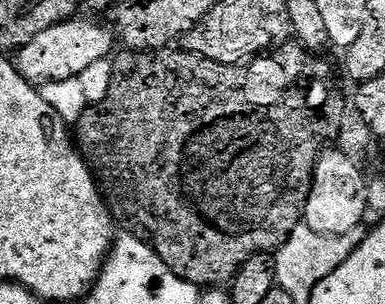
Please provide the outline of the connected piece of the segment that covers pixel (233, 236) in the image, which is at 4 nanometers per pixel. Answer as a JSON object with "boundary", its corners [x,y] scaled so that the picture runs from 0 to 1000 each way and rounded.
{"boundary":[[[436,155],[319,168],[309,191],[301,184],[288,201],[294,273],[283,273],[283,313],[273,313],[262,339],[229,345],[210,391],[192,401],[190,461],[247,579],[247,605],[278,664],[296,737],[306,750],[312,740],[322,770],[377,796],[413,842],[418,865],[429,865],[429,878],[439,878],[439,891],[449,891],[449,905],[473,924],[519,944],[579,944],[657,839],[704,839],[722,826],[787,727],[787,684],[803,655],[808,579],[818,569],[831,500],[818,490],[818,464],[808,464],[810,424],[797,424],[797,385],[787,385],[787,332],[777,332],[777,306],[766,306],[766,227],[777,227],[777,201],[727,197],[717,181],[675,181],[626,214],[577,214],[514,188],[509,174],[452,174],[449,164]]]}

